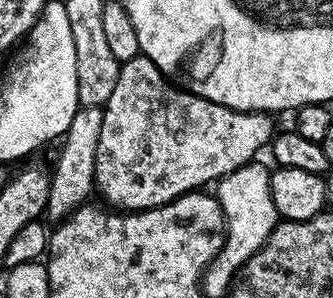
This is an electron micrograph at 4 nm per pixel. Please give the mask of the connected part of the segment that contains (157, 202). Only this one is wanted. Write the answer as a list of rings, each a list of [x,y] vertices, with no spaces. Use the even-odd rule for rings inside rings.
[[[131,55],[121,61],[112,98],[108,98],[102,108],[100,142],[96,142],[94,166],[97,195],[102,195],[111,209],[129,214],[158,208],[161,204],[170,204],[185,196],[187,192],[205,189],[229,172],[251,163],[257,157],[254,155],[271,143],[276,127],[270,120],[273,119],[261,112],[239,112],[237,108],[225,108],[223,104],[205,100],[195,92],[175,86],[147,56]]]

